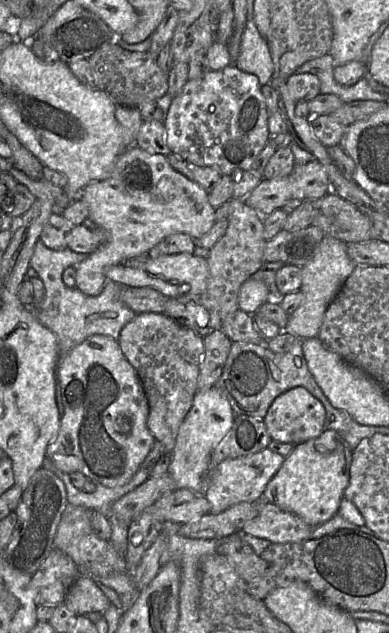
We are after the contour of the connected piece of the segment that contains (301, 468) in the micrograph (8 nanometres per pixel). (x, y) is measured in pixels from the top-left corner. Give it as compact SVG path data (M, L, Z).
M324 429L318 437L295 445L268 482L262 499L298 515L310 526L323 524L338 512L349 484L351 460L352 451L339 433Z

